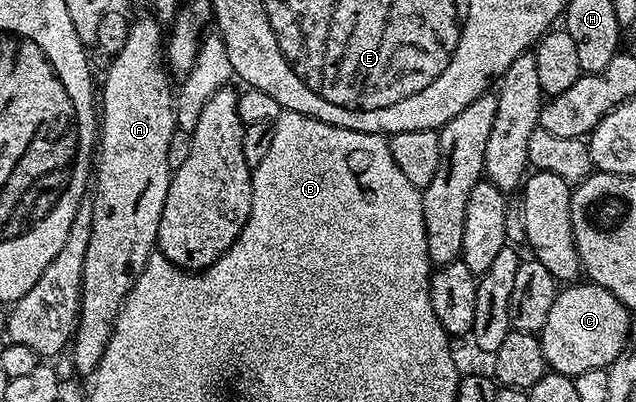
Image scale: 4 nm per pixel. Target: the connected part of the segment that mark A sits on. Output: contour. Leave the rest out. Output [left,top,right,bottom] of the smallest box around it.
[73,17,175,376]

